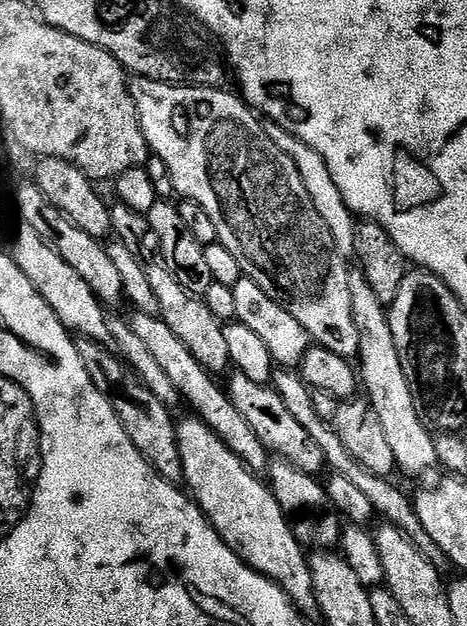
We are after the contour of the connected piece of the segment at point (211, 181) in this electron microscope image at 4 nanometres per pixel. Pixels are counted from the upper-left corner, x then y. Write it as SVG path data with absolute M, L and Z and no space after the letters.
M134 76L129 85L151 153L168 166L175 193L182 200L204 206L208 218L216 225L218 243L240 262L243 277L256 282L272 302L284 306L284 310L304 326L315 345L353 361L360 350L360 334L356 334L356 322L352 322L351 269L346 268L347 257L339 254L332 230L328 222L320 218L320 210L316 210L316 202L312 202L304 178L300 178L300 170L296 170L296 162L268 138L266 124L241 95L234 93L233 96L222 88L165 84L143 76Z

